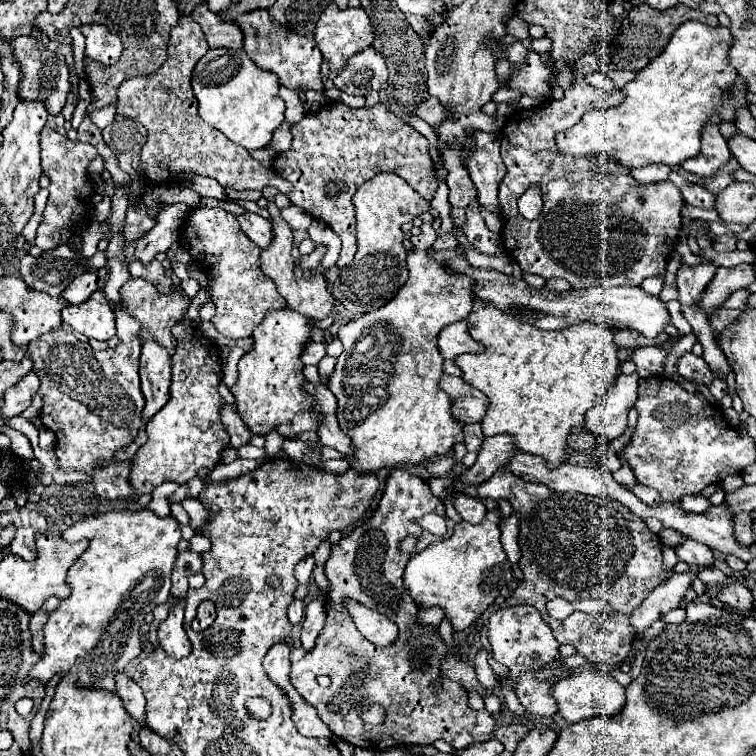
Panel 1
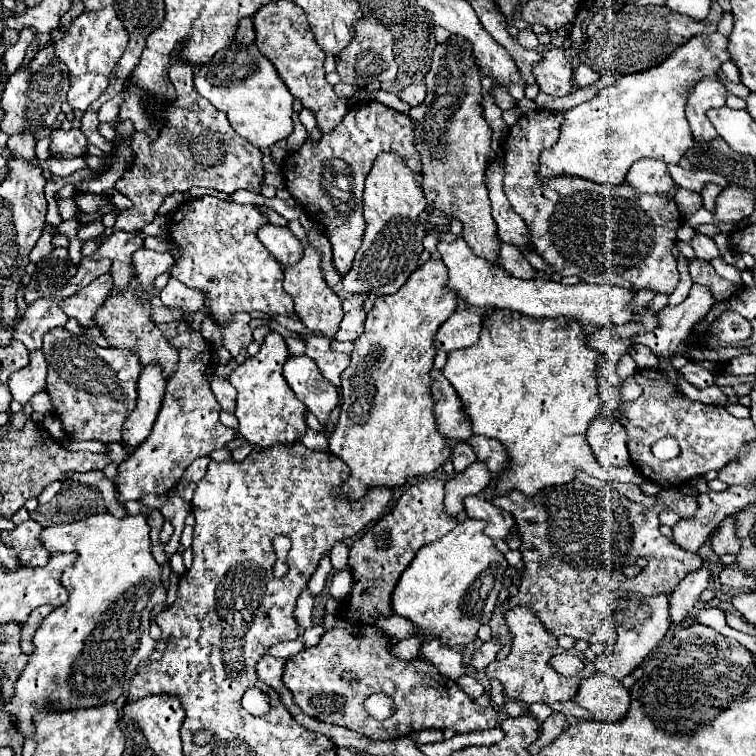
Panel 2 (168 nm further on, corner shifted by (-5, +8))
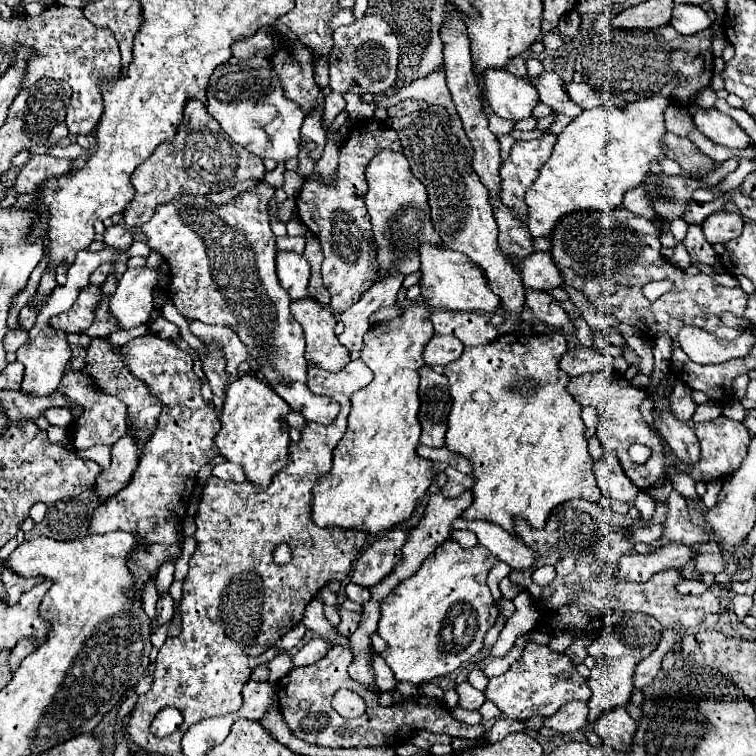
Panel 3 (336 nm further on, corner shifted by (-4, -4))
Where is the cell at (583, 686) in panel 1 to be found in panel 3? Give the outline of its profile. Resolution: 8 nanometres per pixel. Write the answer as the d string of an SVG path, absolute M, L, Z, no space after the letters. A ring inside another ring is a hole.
M611 708L611 712L605 712L599 716L599 720L595 720L595 732L611 750L627 752L635 730L637 724L625 708Z

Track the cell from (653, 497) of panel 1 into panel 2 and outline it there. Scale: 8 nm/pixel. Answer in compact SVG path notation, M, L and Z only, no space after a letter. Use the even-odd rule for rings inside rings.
M494 310L482 322L480 340L464 350L448 352L444 376L454 386L458 398L462 400L464 414L472 424L474 434L494 438L502 442L508 450L508 468L504 468L494 486L496 496L504 496L512 490L524 496L536 496L546 486L568 484L576 478L576 472L586 472L600 480L618 480L640 486L644 476L634 466L618 470L618 474L608 472L596 464L592 450L586 442L586 430L600 410L598 380L594 378L594 368L598 364L596 352L584 344L586 334L580 324L572 318L530 318L516 314L512 310Z

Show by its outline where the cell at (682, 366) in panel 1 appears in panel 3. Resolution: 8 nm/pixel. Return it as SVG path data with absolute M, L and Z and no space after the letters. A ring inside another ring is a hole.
M677 382L677 386L671 392L671 410L675 414L675 418L679 418L681 422L691 420L693 412L695 412L697 404L691 398L691 388L687 388L687 384Z

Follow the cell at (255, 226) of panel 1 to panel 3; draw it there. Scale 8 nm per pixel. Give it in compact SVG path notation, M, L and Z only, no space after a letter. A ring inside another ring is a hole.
M277 252L277 276L281 286L289 292L293 300L307 296L309 284L309 262L297 252Z

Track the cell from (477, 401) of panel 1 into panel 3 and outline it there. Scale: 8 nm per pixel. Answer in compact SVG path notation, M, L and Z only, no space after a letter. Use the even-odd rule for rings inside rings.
M423 366L419 370L419 376L421 376L419 422L423 428L421 444L439 448L443 446L443 436L447 430L447 416L451 410L449 384L443 374L433 372L429 366Z

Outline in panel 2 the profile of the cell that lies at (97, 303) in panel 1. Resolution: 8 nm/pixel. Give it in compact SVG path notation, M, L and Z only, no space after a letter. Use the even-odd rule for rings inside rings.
M102 274L100 278L96 278L86 288L82 288L76 294L60 300L60 308L68 318L76 318L80 326L84 326L84 328L94 326L92 324L94 312L104 304L110 288L112 288L112 276Z

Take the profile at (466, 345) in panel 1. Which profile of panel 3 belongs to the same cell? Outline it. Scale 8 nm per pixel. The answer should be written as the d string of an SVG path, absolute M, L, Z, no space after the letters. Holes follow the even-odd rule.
M435 334L427 346L425 346L425 352L423 352L423 358L427 362L427 366L445 366L453 360L457 360L463 352L463 342L455 336L443 336L443 334Z

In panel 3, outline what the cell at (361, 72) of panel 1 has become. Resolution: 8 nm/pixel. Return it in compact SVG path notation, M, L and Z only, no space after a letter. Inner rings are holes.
M363 16L349 26L341 26L335 32L335 46L329 54L329 76L333 92L353 94L381 94L389 90L397 80L399 64L399 38L393 28L379 16Z

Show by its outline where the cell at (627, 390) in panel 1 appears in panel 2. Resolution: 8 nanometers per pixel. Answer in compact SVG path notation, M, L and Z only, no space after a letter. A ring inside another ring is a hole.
M594 418L586 432L586 440L602 468L608 470L608 468L630 466L630 454L626 448L626 432L616 418L612 420Z

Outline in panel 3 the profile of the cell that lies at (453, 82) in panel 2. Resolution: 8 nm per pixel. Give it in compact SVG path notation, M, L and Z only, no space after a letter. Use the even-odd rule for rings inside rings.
M427 106L425 110L419 110L415 114L407 114L401 118L391 118L391 128L399 134L401 144L403 144L403 154L409 160L411 172L413 176L425 184L427 194L429 194L429 206L431 206L431 220L433 226L437 230L437 234L443 238L443 246L463 252L465 256L471 258L471 262L475 262L477 266L483 268L491 290L501 298L501 306L509 312L521 312L523 304L525 304L525 286L523 280L519 276L519 272L515 270L515 266L503 256L503 252L499 252L499 244L497 244L497 224L491 212L491 204L489 204L489 192L487 186L479 180L477 174L473 174L471 162L467 158L467 152L463 148L463 144L459 142L459 138L455 136L455 132L451 130L451 116L447 112L445 106Z

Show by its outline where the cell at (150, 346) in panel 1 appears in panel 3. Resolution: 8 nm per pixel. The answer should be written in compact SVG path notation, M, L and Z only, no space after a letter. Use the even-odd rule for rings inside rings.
M129 428L129 432L121 436L117 444L113 444L111 448L111 468L97 476L95 488L101 500L117 494L131 480L139 456L141 456L141 444L135 444L135 440L131 440L131 428Z

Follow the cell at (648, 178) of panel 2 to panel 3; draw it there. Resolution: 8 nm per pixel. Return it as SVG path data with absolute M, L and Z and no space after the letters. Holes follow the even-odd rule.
M641 186L631 188L625 198L623 198L623 208L627 208L629 212L635 212L639 216L645 216L649 220L657 220L659 216L655 216L655 210L651 208L651 198L643 192Z

